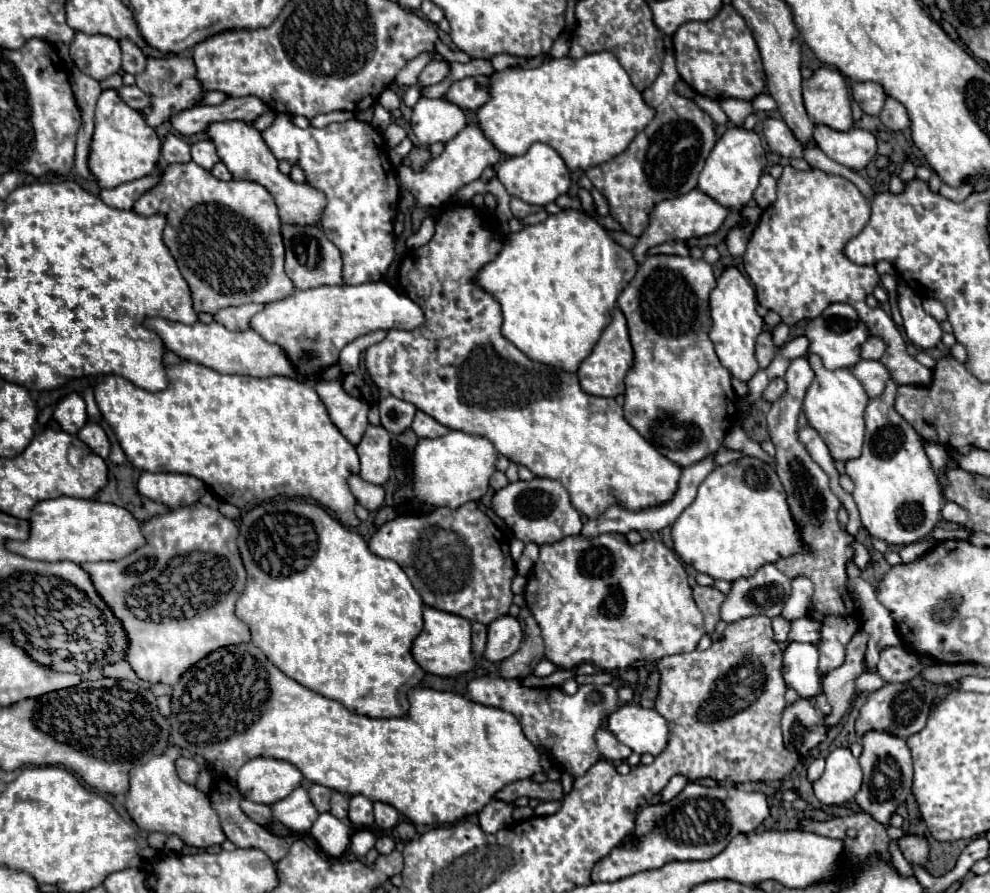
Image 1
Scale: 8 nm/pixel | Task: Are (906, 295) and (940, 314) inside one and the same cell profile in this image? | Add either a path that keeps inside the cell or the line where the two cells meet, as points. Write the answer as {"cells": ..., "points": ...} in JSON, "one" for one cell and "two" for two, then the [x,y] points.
{"cells":"two","points":[[922,299],[923,310],[940,323]]}

